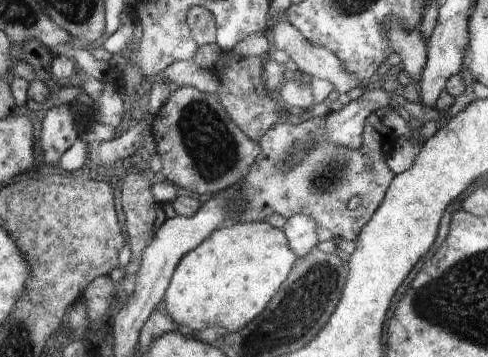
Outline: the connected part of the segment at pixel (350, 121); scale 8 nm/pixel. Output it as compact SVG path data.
M382 88L367 90L363 95L352 100L347 106L339 110L339 112L330 111L325 120L325 140L345 146L345 148L359 148L362 142L362 132L369 114L373 114L376 110L387 108L390 105L389 94Z

